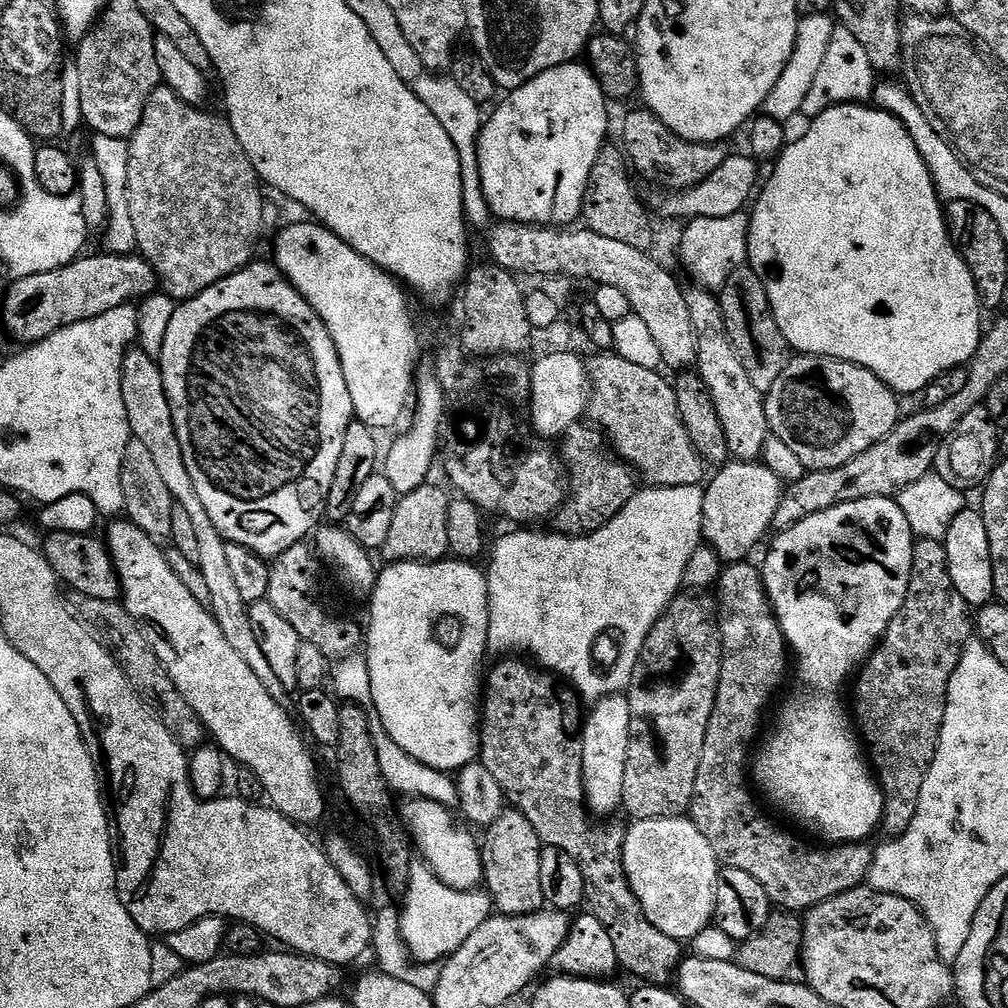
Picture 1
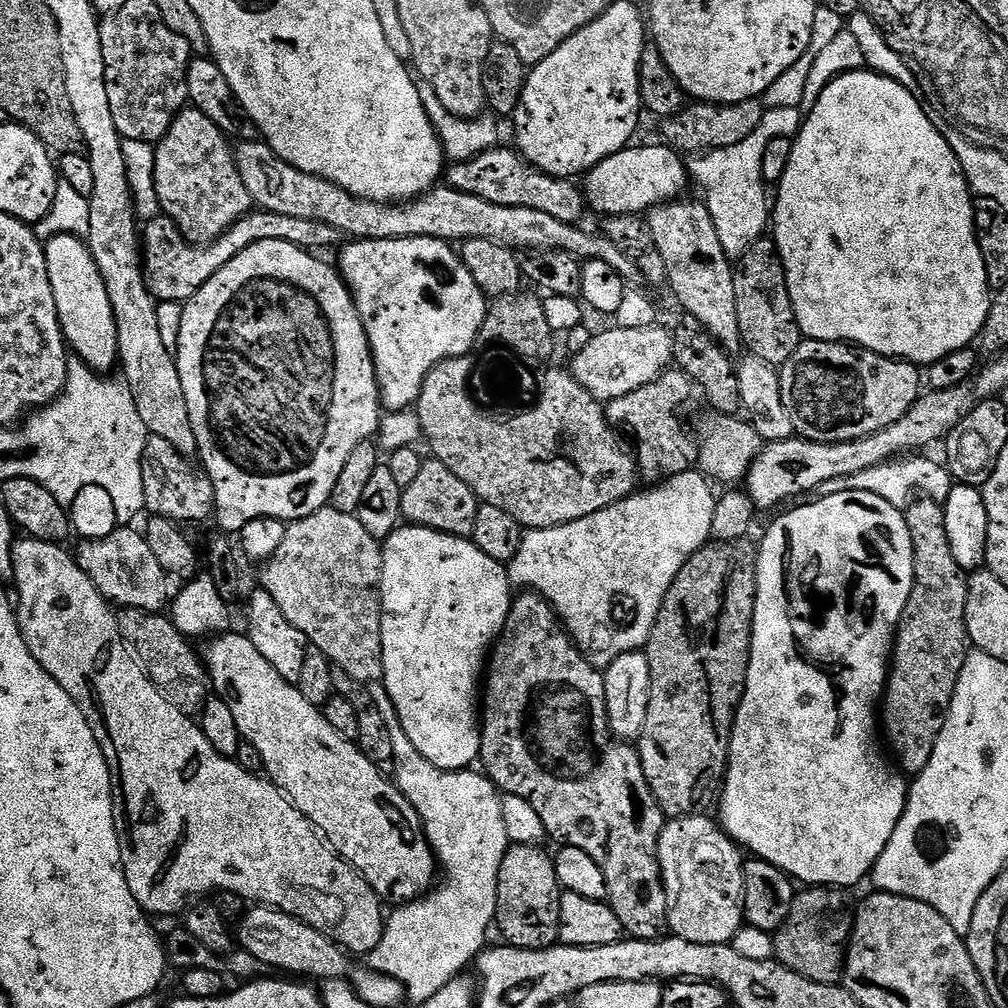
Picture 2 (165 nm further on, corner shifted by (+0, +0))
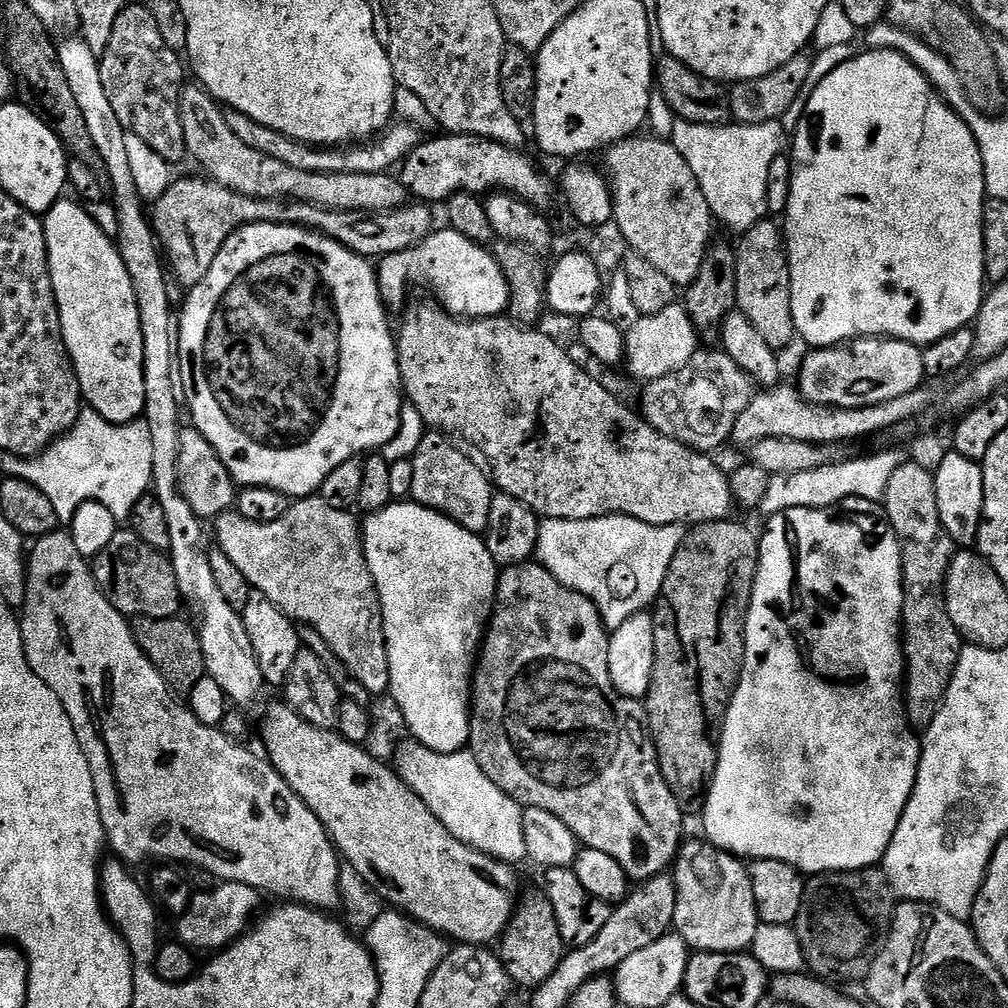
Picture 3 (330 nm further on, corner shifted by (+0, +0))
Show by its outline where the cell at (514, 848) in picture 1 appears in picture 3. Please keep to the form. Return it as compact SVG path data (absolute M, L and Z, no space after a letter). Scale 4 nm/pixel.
M539 895L530 897L528 905L517 911L498 944L498 955L504 961L513 985L520 987L521 984L529 990L543 986L558 970L566 955L566 945L558 930L558 918L554 918L554 906L550 906L547 895Z

